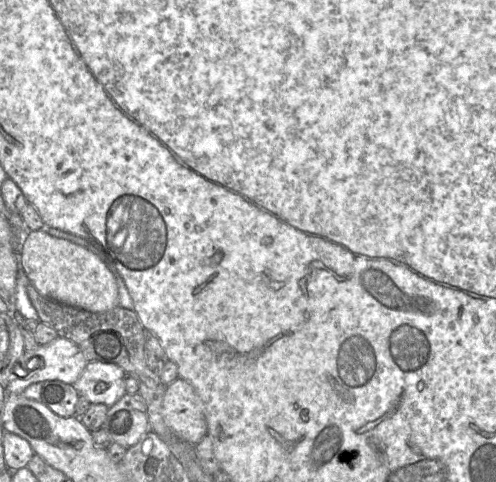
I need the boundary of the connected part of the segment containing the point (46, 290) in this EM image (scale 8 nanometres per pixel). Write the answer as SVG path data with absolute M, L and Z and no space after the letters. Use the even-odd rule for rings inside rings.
M44 229L30 231L21 247L21 268L30 284L44 297L61 304L66 304L91 312L106 312L119 306L119 289L115 273L107 262L103 251L92 244L97 250L87 250L66 239L55 237Z

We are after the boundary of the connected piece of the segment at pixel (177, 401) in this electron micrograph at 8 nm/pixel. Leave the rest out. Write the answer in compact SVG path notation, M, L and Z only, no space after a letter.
M180 377L166 386L162 416L174 435L188 444L196 445L208 433L202 400Z

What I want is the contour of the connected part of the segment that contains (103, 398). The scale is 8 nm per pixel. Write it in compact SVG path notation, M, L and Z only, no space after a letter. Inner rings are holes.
M88 362L72 385L91 404L102 403L111 407L127 393L124 373L121 367L113 363Z

